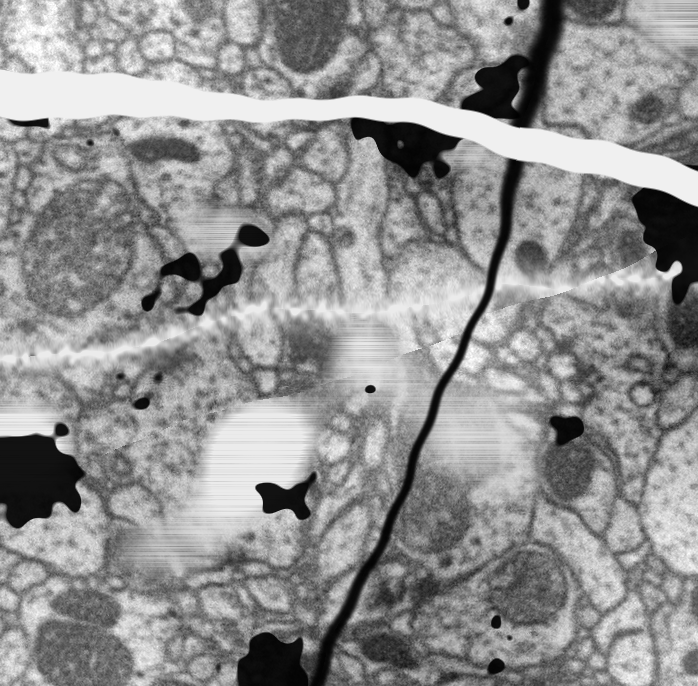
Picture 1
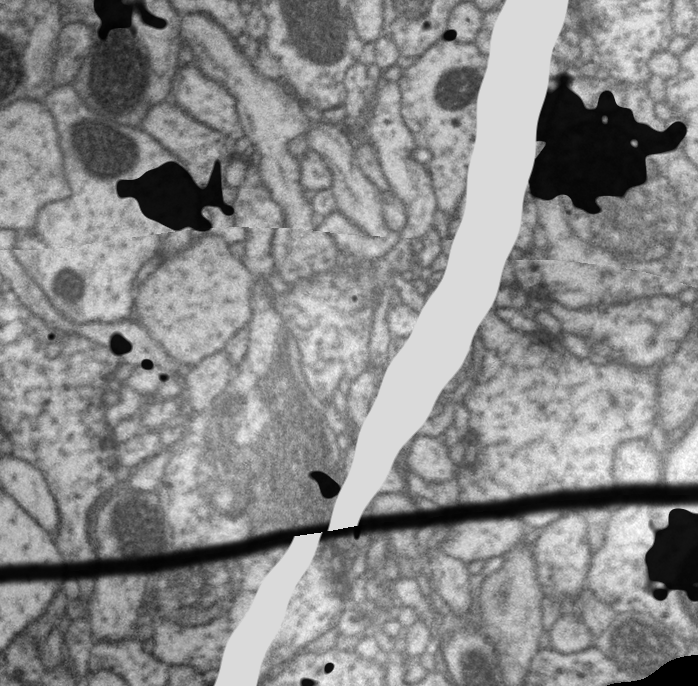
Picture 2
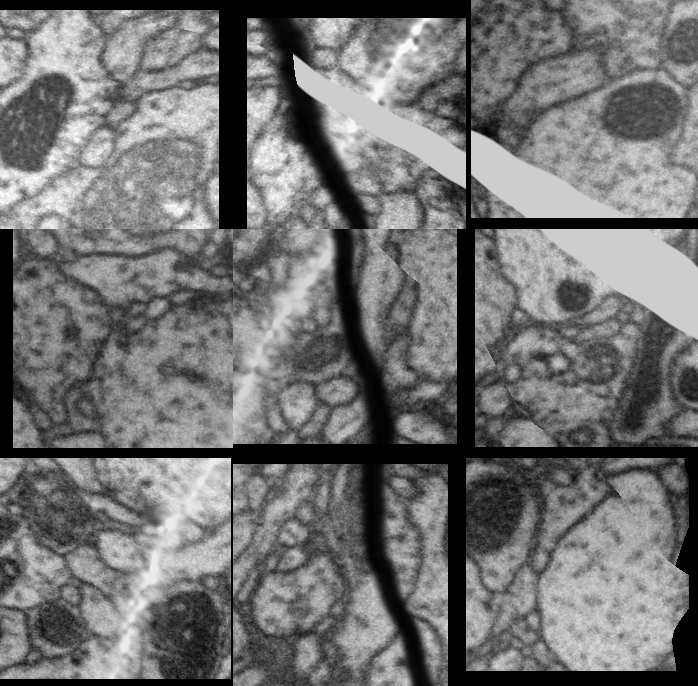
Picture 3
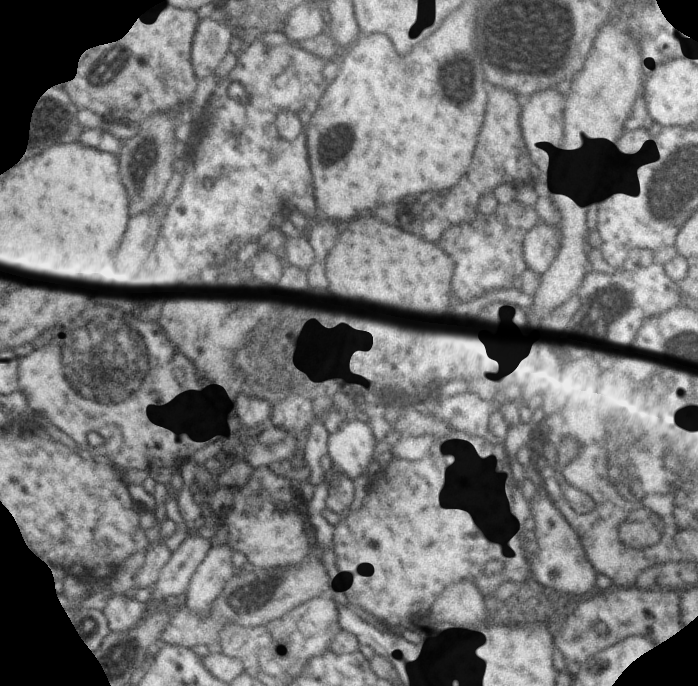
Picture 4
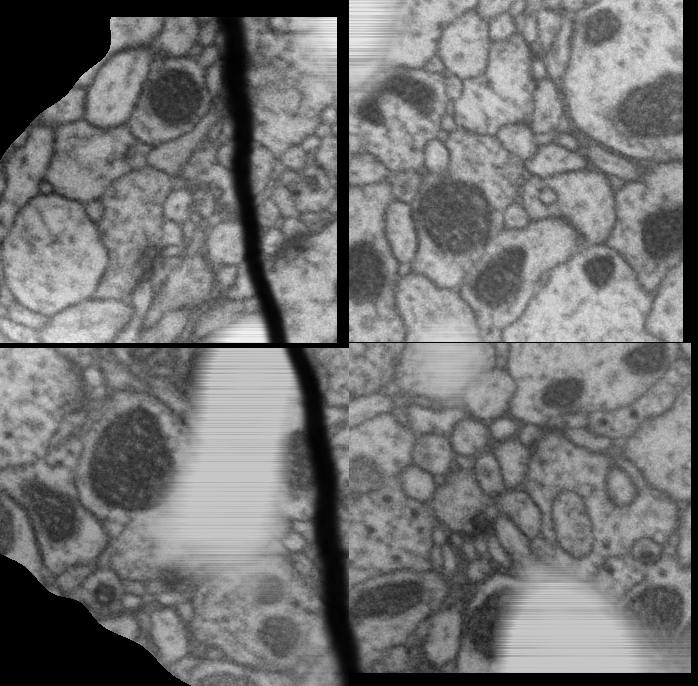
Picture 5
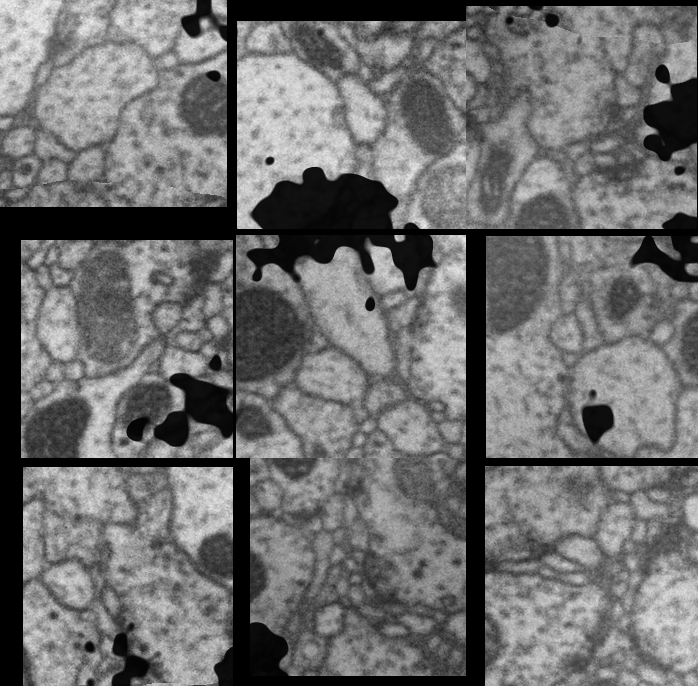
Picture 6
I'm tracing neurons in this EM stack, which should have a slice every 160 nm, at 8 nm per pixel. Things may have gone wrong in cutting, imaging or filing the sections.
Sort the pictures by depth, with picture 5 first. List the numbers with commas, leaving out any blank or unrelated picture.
5, 6, 4, 2, 1, 3

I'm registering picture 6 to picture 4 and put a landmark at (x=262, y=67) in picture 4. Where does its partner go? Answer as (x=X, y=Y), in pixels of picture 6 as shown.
(x=121, y=549)

